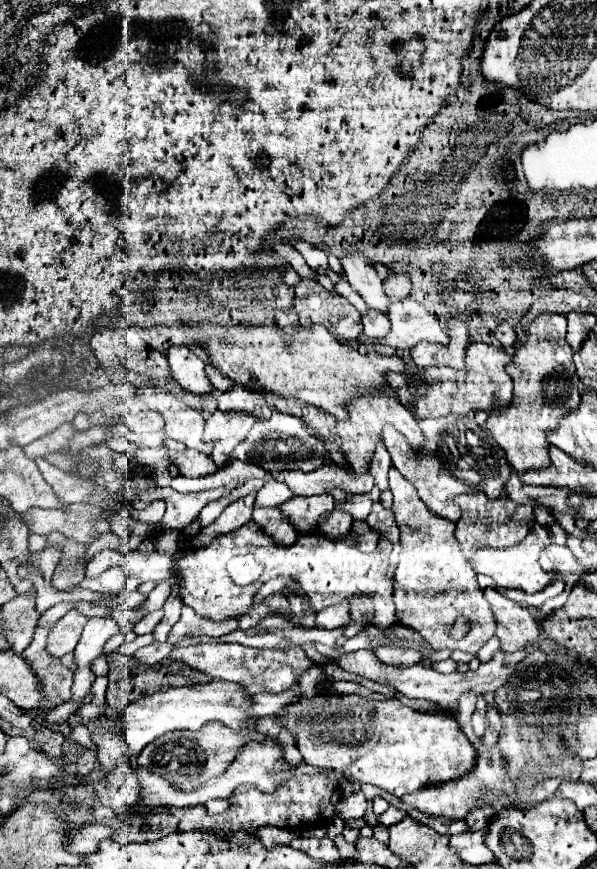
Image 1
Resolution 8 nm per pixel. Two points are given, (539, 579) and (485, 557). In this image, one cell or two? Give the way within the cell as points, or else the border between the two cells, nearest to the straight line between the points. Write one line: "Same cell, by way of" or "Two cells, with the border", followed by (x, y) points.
Same cell, by way of (513, 566)

